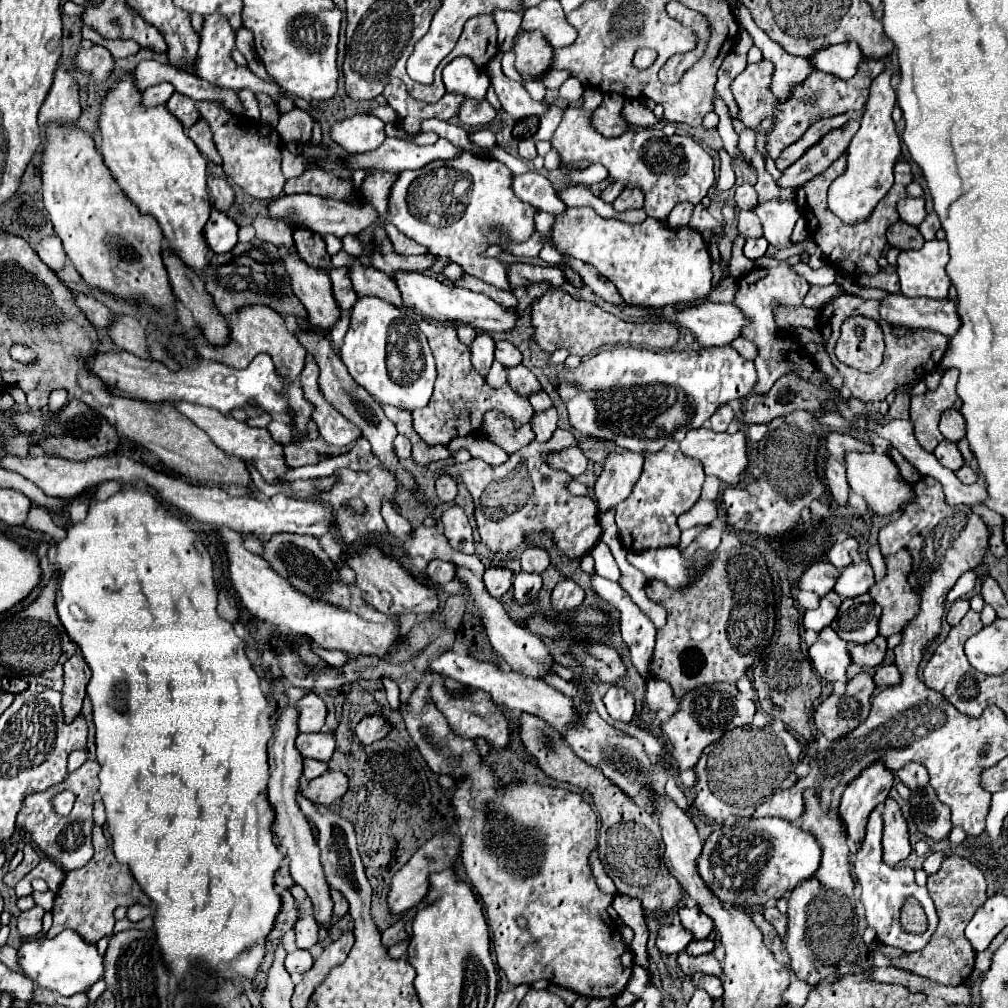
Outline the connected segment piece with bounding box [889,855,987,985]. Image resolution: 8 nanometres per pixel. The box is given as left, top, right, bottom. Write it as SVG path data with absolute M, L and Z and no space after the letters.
M949 855L941 863L941 869L933 877L927 879L927 891L935 903L939 917L943 917L947 921L939 921L939 925L937 925L933 937L929 939L929 945L925 945L925 949L919 949L915 953L903 953L901 957L889 959L889 965L897 967L897 969L913 971L919 977L931 979L941 985L965 983L973 971L973 965L975 965L975 951L969 945L969 941L965 939L963 931L965 931L965 925L971 921L973 913L987 899L985 877L967 859L963 859L959 855Z

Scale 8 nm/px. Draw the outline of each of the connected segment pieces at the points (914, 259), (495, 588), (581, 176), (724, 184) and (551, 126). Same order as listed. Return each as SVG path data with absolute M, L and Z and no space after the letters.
M927 241L921 249L917 251L901 251L897 259L897 273L899 273L899 283L903 287L905 297L929 297L929 299L945 299L949 293L949 277L945 273L945 267L949 263L949 253L947 253L947 241Z
M491 567L483 575L483 583L487 593L499 599L503 593L507 593L513 587L513 571L505 567Z
M591 165L589 169L583 169L583 171L575 171L575 173L567 173L565 175L571 179L571 183L579 183L579 185L585 185L585 187L593 187L601 181L605 181L607 177L607 169L603 165Z
M721 149L719 151L721 157L721 171L719 171L719 179L717 179L717 187L719 189L731 189L735 185L735 173L733 173L733 159L731 155Z
M553 105L553 107L549 109L549 113L547 113L547 115L541 119L541 123L539 123L539 131L535 133L535 141L549 141L549 139L551 139L553 131L557 129L557 125L559 125L559 121L561 121L561 113L563 113L563 109L557 107L557 105Z

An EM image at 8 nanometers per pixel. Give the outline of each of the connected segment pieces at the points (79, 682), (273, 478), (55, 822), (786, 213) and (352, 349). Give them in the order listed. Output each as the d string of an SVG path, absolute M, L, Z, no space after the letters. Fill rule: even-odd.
M81 653L73 655L65 663L65 675L63 677L65 677L65 685L61 691L63 717L65 717L65 721L73 721L73 717L77 717L81 711L81 705L85 699L85 689L87 689L87 683L91 679L89 665L83 661Z
M177 401L173 405L181 415L189 417L195 425L199 425L213 439L213 443L217 447L221 447L225 453L237 455L237 457L253 463L257 467L257 471L265 477L265 481L283 483L283 481L279 481L279 475L287 473L289 467L285 465L285 459L283 459L283 447L273 441L273 437L271 437L271 433L267 429L249 427L247 423L241 423L241 421L233 419L231 415L225 415L225 413L221 413L217 409L209 409L209 407L203 407L203 405L193 405L193 403L187 403L187 401Z
M87 761L81 769L69 773L69 777L45 793L35 793L23 801L23 807L17 815L17 825L23 827L27 833L31 833L31 839L39 845L39 849L51 859L59 861L63 871L73 871L83 865L87 865L93 857L93 845L91 845L91 833L93 833L93 805L95 805L95 795L99 791L99 763L97 761ZM65 789L75 791L77 801L75 807L69 815L57 815L53 809L53 797Z
M771 199L765 203L757 203L751 209L763 225L763 233L765 239L769 241L769 245L773 245L775 249L785 249L791 247L791 231L797 223L797 219L801 217L797 205L793 201L785 201L785 199Z
M361 297L351 309L351 327L339 349L339 357L355 383L365 387L381 405L395 405L411 411L425 407L433 395L437 367L427 345L427 337L421 333L417 323L413 323L413 319L405 317L401 309L379 297ZM389 337L391 361L387 361Z

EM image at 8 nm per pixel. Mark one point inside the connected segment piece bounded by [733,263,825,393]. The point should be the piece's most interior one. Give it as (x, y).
(759, 288)

